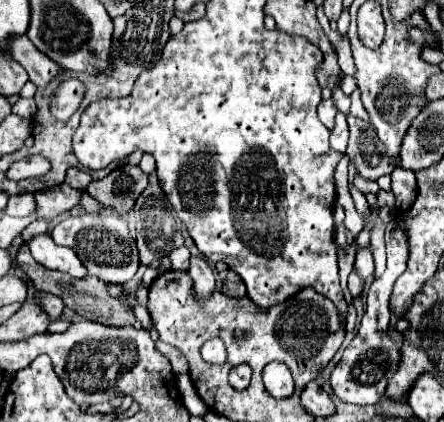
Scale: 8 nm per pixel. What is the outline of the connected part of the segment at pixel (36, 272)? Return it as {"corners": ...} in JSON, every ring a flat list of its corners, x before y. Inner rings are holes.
{"corners":[[23,245,17,253,17,259,19,267,23,269,23,273,27,273,27,277,33,281,33,285,39,289,39,291,45,291,45,293,51,293,59,299,63,299,65,307,69,307,71,311,75,311,77,315,81,315,83,319,91,319,95,323,103,323,103,325,109,325,109,327,127,327,127,325,133,325,135,323,135,315,131,311,131,305,129,305,129,291,123,287,121,289,121,297,115,299,111,297,109,293,109,285,99,281,97,277,85,277,85,279,67,279,65,281,65,275,59,273,59,271,51,271,51,269,43,269,43,265,39,265,27,245]]}

